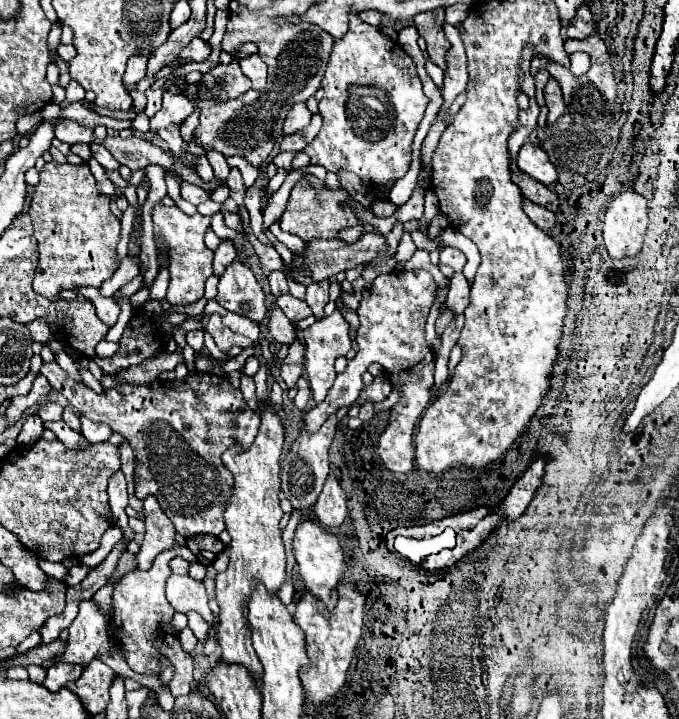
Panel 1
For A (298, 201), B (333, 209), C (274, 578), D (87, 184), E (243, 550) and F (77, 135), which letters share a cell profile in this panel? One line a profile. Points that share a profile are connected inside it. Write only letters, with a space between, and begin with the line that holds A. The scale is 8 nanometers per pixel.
A B
C E
D
F

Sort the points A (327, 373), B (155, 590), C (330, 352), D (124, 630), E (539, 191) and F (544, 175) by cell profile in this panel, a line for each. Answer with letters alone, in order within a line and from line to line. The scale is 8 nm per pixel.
A C
B D
E
F

